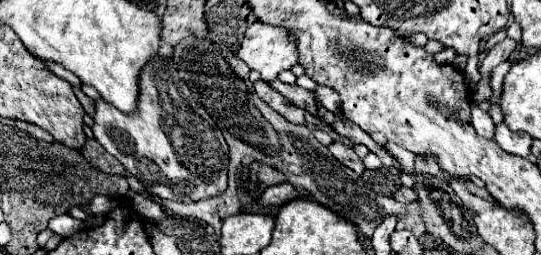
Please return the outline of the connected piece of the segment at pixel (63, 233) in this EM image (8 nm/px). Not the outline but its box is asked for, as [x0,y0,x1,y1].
[47,214,83,238]

